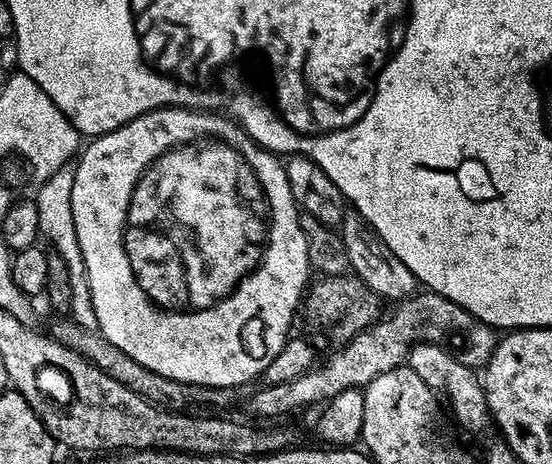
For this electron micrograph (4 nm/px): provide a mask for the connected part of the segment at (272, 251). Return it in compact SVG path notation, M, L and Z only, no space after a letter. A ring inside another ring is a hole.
M157 108L119 126L114 132L90 139L84 145L73 171L71 214L75 214L75 234L79 234L79 247L83 250L83 262L87 266L87 282L97 319L96 329L107 338L107 342L119 346L123 354L131 354L131 358L135 358L135 362L139 362L147 370L179 382L233 390L236 389L236 384L245 384L256 376L258 379L265 370L258 360L245 356L243 350L245 324L255 322L263 329L261 335L265 339L263 347L269 348L269 352L279 354L285 341L290 339L289 323L293 320L293 311L296 308L298 311L310 283L309 276L311 277L307 258L307 238L301 229L299 209L291 194L291 186L287 182L284 163L274 153L267 151L266 148L260 148L241 129L240 124L233 123L228 116L191 108ZM203 131L224 136L225 140L237 145L251 161L251 170L254 171L255 178L262 182L267 205L267 239L261 261L226 300L219 302L214 308L198 312L162 310L150 300L145 291L139 289L138 284L133 283L128 264L125 264L125 255L122 253L125 243L125 219L136 183L146 169L145 162L159 158L170 145L177 144L177 141L190 141L191 138L202 135Z

